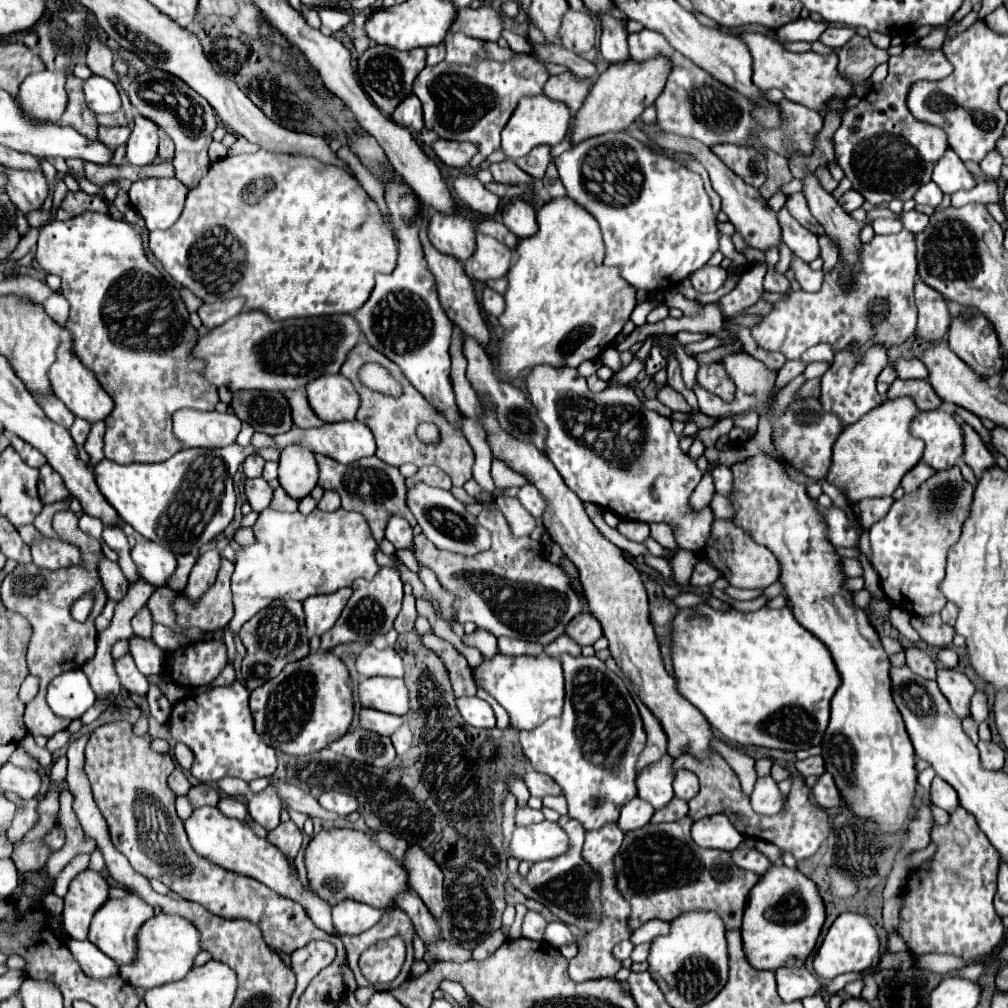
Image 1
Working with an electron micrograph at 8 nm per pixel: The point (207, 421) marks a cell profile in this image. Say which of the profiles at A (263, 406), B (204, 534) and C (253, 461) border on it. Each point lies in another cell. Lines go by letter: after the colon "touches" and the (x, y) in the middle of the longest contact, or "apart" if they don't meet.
A: touches (237, 417)
B: touches (209, 448)
C: apart

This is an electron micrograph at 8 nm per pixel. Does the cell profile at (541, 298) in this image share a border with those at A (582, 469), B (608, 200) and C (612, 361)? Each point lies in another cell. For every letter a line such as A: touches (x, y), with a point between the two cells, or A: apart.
A: touches (549, 365)
B: touches (603, 242)
C: touches (605, 348)

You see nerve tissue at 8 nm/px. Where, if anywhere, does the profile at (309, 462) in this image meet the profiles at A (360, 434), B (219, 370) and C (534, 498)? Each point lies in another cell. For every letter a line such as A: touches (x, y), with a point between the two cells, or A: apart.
A: touches (300, 443)
B: apart
C: apart

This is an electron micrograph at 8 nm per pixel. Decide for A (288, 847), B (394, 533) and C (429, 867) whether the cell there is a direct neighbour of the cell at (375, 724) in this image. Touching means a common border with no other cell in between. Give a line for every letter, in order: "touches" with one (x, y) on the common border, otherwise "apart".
A: apart
B: apart
C: apart

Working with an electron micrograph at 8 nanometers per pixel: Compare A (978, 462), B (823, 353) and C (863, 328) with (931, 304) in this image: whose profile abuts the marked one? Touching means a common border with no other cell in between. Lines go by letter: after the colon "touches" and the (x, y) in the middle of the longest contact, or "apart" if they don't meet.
A: apart
B: apart
C: touches (915, 306)

